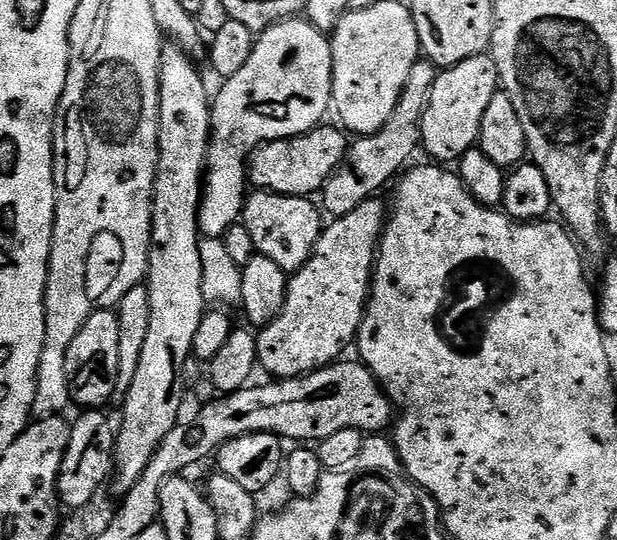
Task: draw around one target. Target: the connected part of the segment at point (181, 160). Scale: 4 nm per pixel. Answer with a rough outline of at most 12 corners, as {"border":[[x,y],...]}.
{"border":[[196,60],[159,66],[149,333],[122,396],[122,497],[180,422],[205,304],[199,204],[211,104]]}

